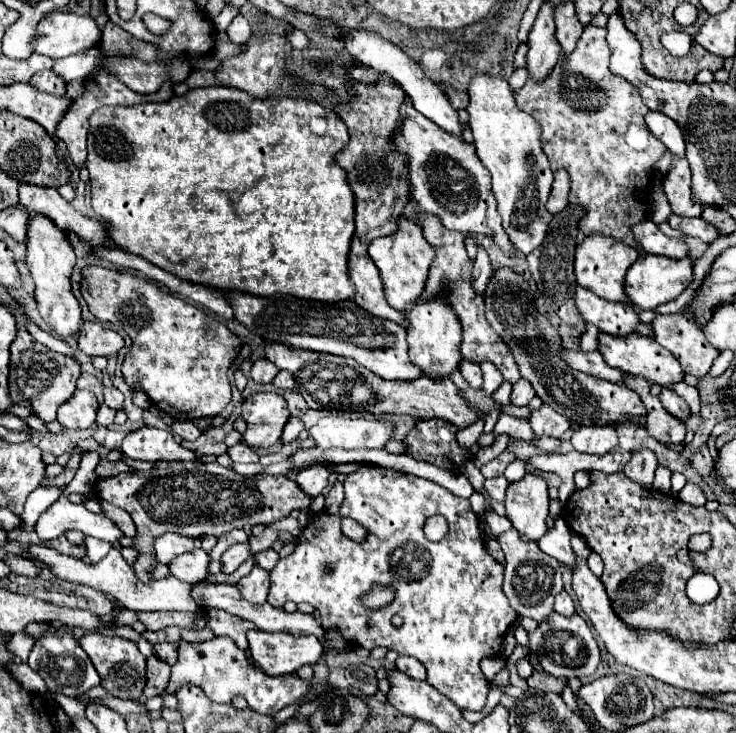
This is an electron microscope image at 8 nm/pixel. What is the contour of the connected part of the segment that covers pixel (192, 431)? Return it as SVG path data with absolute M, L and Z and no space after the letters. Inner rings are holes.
M176 420L174 424L172 424L172 430L182 438L182 440L188 440L188 442L194 442L194 440L198 440L200 438L200 430L190 422L190 420Z

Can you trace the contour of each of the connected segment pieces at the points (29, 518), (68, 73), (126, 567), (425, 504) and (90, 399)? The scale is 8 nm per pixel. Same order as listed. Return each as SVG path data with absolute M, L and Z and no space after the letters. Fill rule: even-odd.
M40 486L36 488L28 500L26 500L26 506L24 506L24 512L22 512L22 524L28 528L34 526L34 522L38 522L40 514L48 510L48 506L52 506L60 494L62 494L64 488L50 488L50 486Z
M91 48L68 56L64 60L56 60L52 70L66 82L72 82L72 80L84 80L96 66L101 66L104 62L105 57L101 49Z
M30 546L30 554L36 556L38 560L42 560L44 564L48 564L48 570L56 576L56 578L62 578L62 580L68 580L68 582L76 582L76 584L84 584L84 586L92 586L104 594L110 594L114 596L124 608L130 608L130 610L144 610L144 612L150 612L150 610L182 610L182 612L194 612L194 610L200 610L198 604L194 602L194 598L190 596L190 584L174 578L174 576L168 576L168 578L162 578L162 580L152 580L148 584L144 582L138 582L138 576L134 574L132 566L122 558L120 550L110 550L98 564L86 564L78 558L72 558L72 556L66 556L66 554L60 554L56 550L50 550L46 546Z
M368 462L366 466L358 466L356 472L348 474L348 478L344 480L344 494L346 496L340 504L340 512L316 512L298 536L294 554L278 560L276 568L270 572L272 586L268 594L268 604L272 604L274 608L282 608L288 600L296 604L310 602L320 612L322 628L338 626L342 636L350 644L358 644L366 650L382 646L420 660L428 670L428 684L446 694L458 708L480 712L486 704L486 696L490 690L490 684L480 670L480 660L500 654L506 630L514 624L518 614L508 604L502 592L502 564L486 552L478 528L478 516L472 512L470 502L466 498L454 496L452 492L430 480ZM434 514L442 514L448 520L448 534L440 542L430 542L422 530L428 516ZM342 516L358 520L370 532L366 544L356 544L342 534ZM326 566L332 566L330 574L324 570ZM376 584L396 586L398 598L382 610L366 610L360 598ZM396 614L402 614L404 618L402 628L396 628L390 622Z
M80 390L72 394L72 398L60 406L58 410L58 422L66 428L90 428L96 420L96 410L98 410L98 400L90 390Z

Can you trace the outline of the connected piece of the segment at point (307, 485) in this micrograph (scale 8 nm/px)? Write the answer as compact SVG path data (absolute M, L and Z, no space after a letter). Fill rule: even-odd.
M316 466L316 468L308 468L308 470L302 470L300 474L296 474L296 482L298 482L298 486L302 486L302 490L306 494L310 494L310 498L316 498L326 488L328 476L330 476L328 468Z

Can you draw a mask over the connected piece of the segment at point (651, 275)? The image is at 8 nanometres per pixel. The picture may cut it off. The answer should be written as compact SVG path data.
M644 256L638 258L628 274L626 274L626 294L630 296L630 300L642 308L642 310L652 310L664 302L670 302L674 298L678 298L694 280L694 268L692 268L692 260L690 258L682 258L682 260L674 260L674 258L666 258L666 256Z

